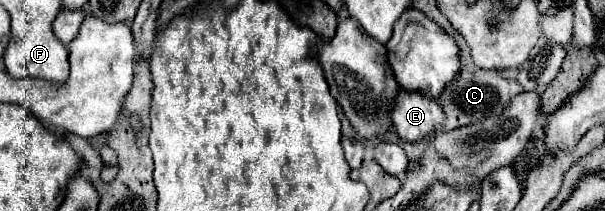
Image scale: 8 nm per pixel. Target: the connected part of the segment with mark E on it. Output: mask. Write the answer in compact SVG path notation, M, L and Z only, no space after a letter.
M399 91L395 99L389 119L403 141L419 141L441 125L443 111L435 99L419 91Z

